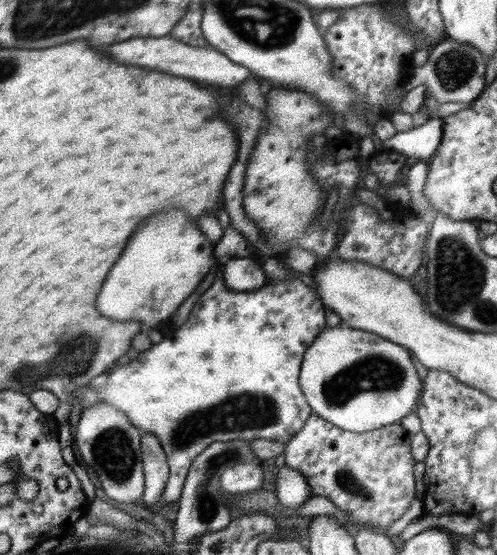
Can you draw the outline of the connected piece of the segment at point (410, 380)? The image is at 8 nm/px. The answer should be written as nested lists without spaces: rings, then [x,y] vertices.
[[[341,322],[336,327],[325,327],[313,343],[306,347],[300,366],[299,386],[312,413],[324,417],[345,431],[373,431],[387,424],[401,423],[402,417],[416,411],[415,406],[423,389],[423,379],[415,373],[411,356],[403,346],[379,335],[348,327]]]

